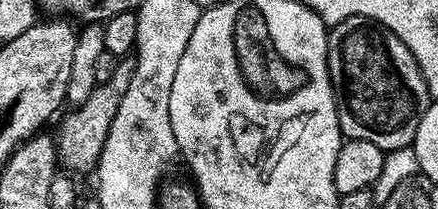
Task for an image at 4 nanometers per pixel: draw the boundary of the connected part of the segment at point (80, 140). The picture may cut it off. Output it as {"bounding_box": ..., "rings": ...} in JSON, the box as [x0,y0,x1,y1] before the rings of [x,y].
{"bounding_box":[56,56,134,175],"rings":[[[127,56],[119,61],[114,75],[107,82],[99,82],[94,87],[92,96],[88,96],[88,100],[81,102],[77,108],[71,109],[74,110],[71,114],[61,115],[63,118],[58,126],[58,134],[56,133],[56,145],[58,161],[63,171],[78,175],[86,174],[89,170],[91,173],[97,167],[104,148],[104,140],[108,140],[108,128],[112,128],[112,120],[116,120],[116,112],[120,112],[120,100],[124,100],[124,92],[128,92],[128,84],[132,84],[133,75],[134,58]]]}

